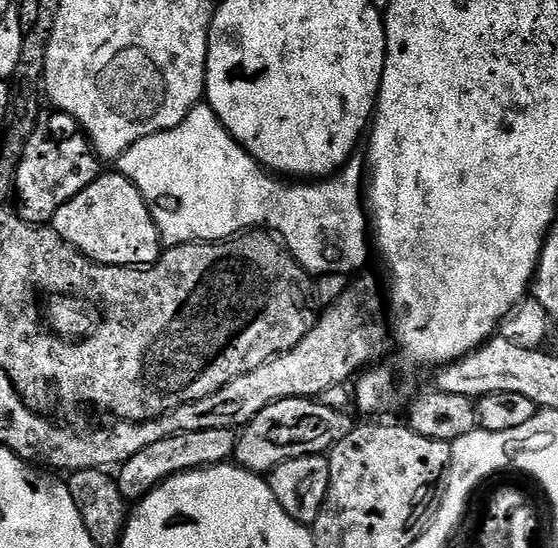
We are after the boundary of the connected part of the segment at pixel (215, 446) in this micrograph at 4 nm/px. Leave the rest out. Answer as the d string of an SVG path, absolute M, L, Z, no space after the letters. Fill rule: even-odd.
M212 429L211 431L187 431L159 439L151 447L143 447L139 455L120 466L116 474L119 491L127 499L140 499L146 493L162 485L169 477L177 473L186 473L192 469L203 469L210 465L228 462L237 452L238 434L232 429Z

